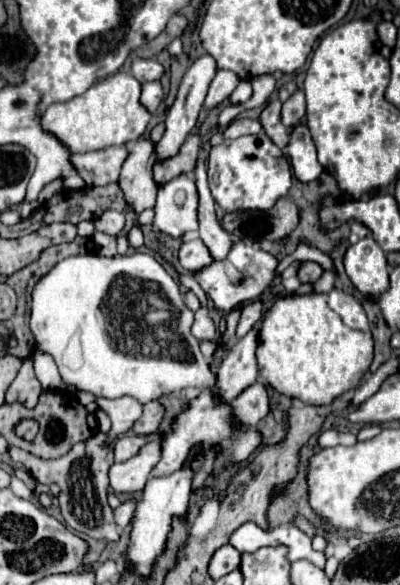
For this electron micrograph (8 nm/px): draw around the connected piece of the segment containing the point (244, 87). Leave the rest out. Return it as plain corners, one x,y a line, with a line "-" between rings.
242,80
242,82
236,86
236,90
230,94
228,100
230,100
232,104
240,104
240,102
246,102
250,96
252,96
252,84
246,82
246,80

